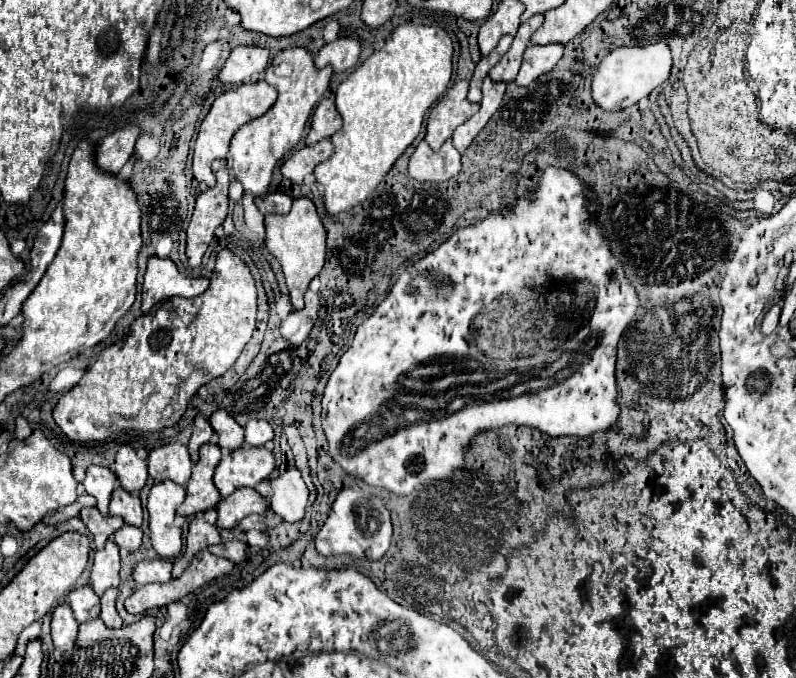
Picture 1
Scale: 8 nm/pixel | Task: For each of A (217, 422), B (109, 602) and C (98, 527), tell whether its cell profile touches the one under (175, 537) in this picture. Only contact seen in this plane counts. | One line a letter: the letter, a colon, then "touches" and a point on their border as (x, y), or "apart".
A: apart
B: apart
C: apart

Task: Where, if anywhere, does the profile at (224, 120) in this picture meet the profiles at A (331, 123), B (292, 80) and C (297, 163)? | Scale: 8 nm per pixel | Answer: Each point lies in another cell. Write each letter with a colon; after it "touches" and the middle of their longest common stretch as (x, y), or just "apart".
A: apart
B: touches (259, 115)
C: apart

